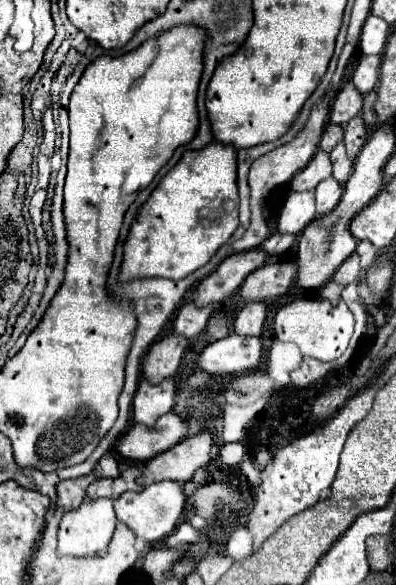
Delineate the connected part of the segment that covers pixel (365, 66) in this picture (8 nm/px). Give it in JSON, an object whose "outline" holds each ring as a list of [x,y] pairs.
{"outline":[[[364,56],[362,62],[358,64],[356,72],[354,72],[354,86],[362,92],[368,94],[376,82],[378,82],[378,72],[380,72],[380,56]]]}

